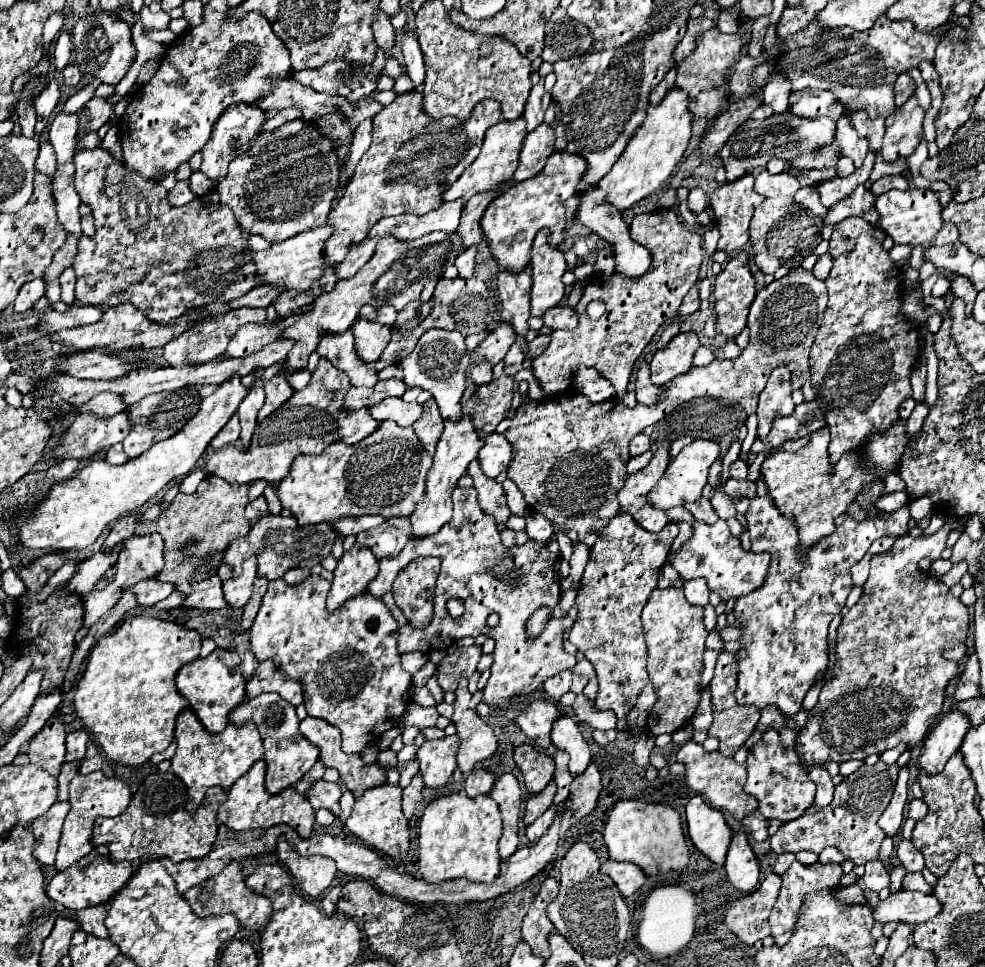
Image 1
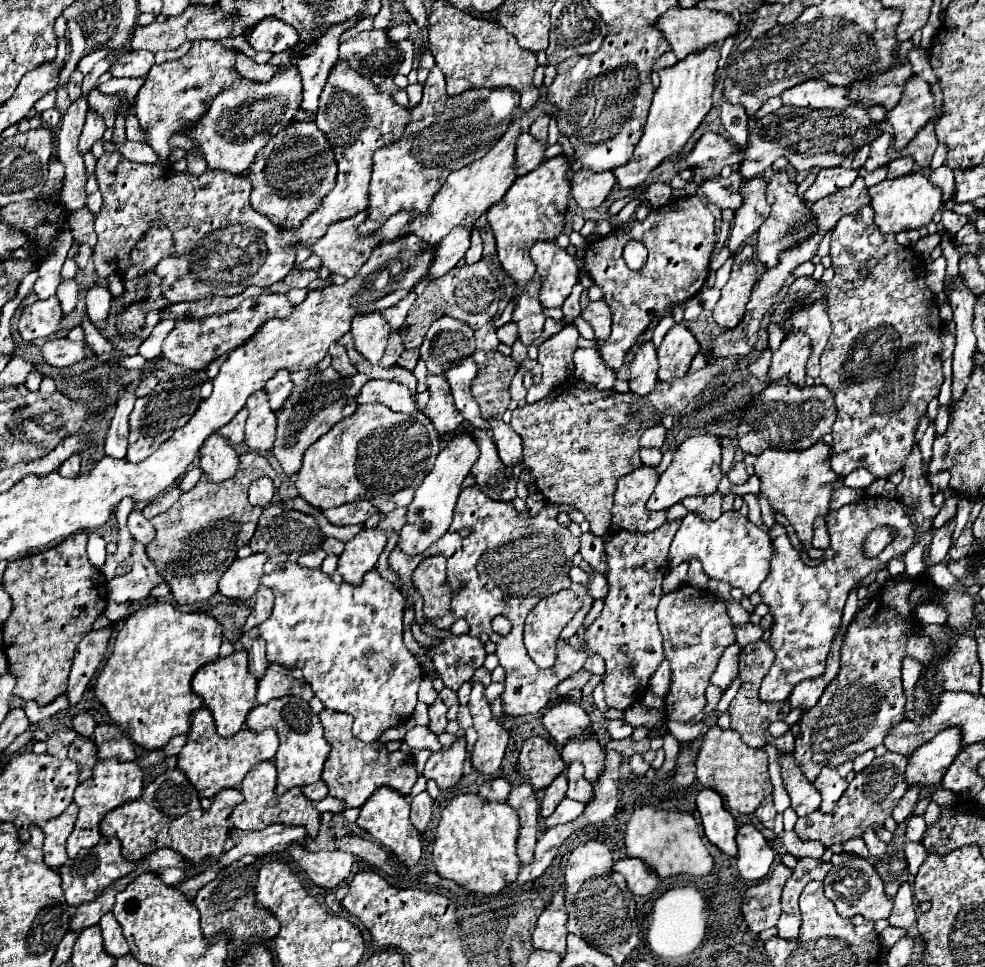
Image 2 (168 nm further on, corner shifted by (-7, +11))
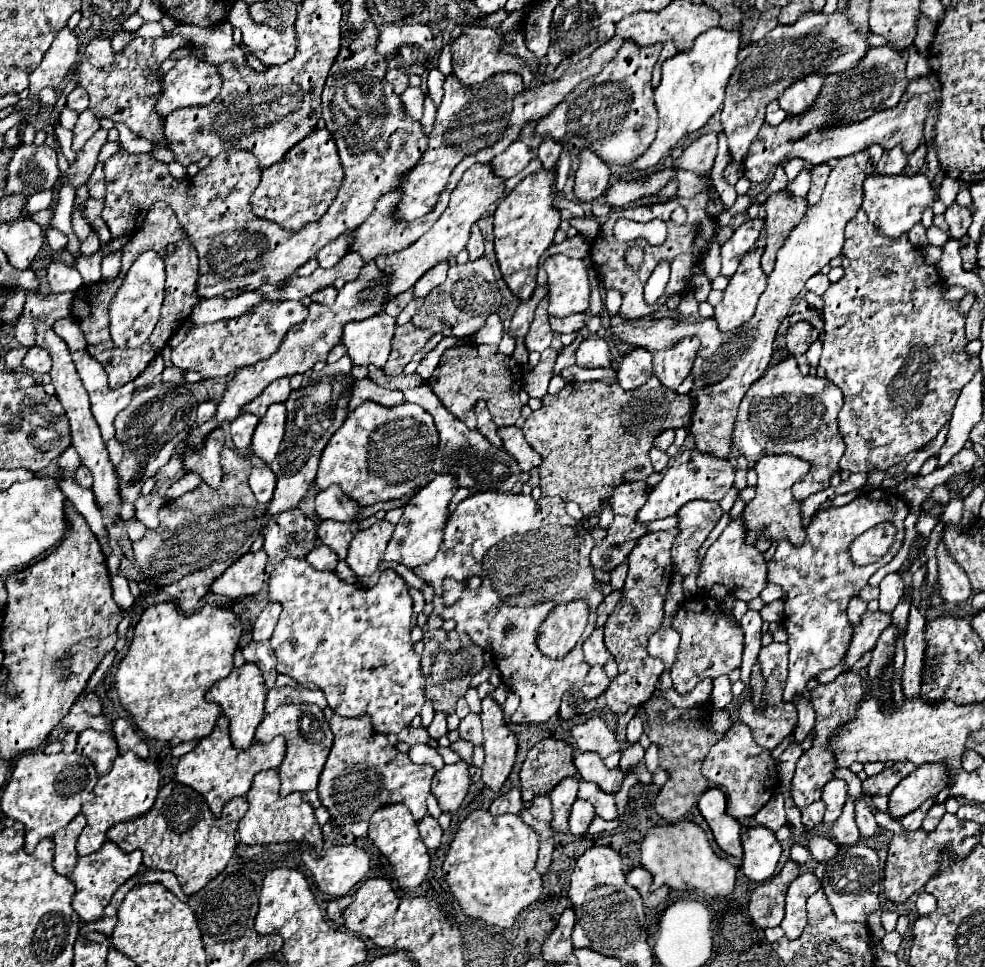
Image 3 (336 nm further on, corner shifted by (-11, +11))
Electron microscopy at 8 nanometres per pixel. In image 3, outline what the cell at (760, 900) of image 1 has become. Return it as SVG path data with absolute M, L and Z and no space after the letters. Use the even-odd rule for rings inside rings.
M789 860L777 876L763 882L749 900L749 914L761 928L775 928L785 916L785 892L789 884L799 876L799 864Z

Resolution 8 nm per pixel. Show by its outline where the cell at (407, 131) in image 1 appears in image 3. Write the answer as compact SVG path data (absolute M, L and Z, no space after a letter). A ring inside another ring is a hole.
M501 72L501 74L489 76L483 84L475 84L475 86L463 86L451 74L447 76L443 90L445 90L445 96L437 110L437 120L431 132L429 148L423 154L421 164L417 164L415 170L411 170L405 176L399 188L403 192L403 200L399 202L395 216L407 222L419 216L425 216L437 204L441 192L447 186L449 174L463 160L463 156L497 142L499 134L507 130L507 116L511 114L513 98L521 94L525 86L519 72Z

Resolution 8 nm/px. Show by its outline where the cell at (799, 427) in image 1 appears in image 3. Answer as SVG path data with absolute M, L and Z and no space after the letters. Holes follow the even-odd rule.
M791 356L771 366L751 390L755 390L753 398L759 398L757 402L761 402L763 408L767 408L767 404L773 406L777 400L777 410L739 410L731 436L733 446L749 462L757 462L763 454L791 454L813 464L811 472L793 484L795 500L805 500L829 488L829 480L839 470L839 460L845 452L845 442L837 430L837 414L843 406L841 390L827 378L801 374Z

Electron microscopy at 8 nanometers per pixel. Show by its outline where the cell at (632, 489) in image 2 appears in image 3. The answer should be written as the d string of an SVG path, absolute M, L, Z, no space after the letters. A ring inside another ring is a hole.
M639 480L639 482L625 482L621 486L617 486L613 490L613 496L611 496L611 508L613 508L613 524L607 528L607 536L605 540L597 542L595 548L591 550L591 564L593 568L597 570L607 570L611 572L613 568L617 568L623 560L627 560L627 556L631 554L635 542L647 534L647 528L643 524L637 524L635 522L635 516L637 512L641 510L641 506L647 502L647 494L649 494L649 486Z

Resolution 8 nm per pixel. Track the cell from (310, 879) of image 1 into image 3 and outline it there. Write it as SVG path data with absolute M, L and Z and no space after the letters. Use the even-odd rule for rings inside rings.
M355 844L331 846L323 858L309 858L307 868L313 872L321 892L331 898L341 898L365 880L371 864L369 854Z

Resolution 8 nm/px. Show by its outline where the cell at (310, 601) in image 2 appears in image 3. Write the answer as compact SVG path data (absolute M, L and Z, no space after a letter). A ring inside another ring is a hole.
M285 558L283 562L279 562L269 578L269 598L273 602L279 602L283 606L281 618L275 626L273 638L271 638L271 646L275 650L277 656L277 666L275 670L279 674L287 674L291 676L297 684L315 684L317 688L321 688L327 696L327 702L331 706L331 710L339 716L371 716L373 726L377 732L381 734L399 734L405 726L409 726L409 722L421 712L423 706L423 674L419 672L419 656L413 650L413 640L411 640L411 614L413 614L413 598L407 592L407 584L405 580L395 572L395 570L385 570L377 582L377 586L373 588L359 588L355 584L347 584L343 582L335 572L321 572L311 568L311 564L307 564L307 560L303 558Z

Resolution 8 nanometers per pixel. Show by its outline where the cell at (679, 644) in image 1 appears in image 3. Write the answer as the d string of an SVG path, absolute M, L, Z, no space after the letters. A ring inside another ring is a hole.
M705 592L691 596L675 614L673 620L677 632L681 634L681 644L677 648L675 664L671 666L673 688L679 694L691 692L697 682L705 678L717 678L723 674L731 674L743 656L743 632L733 616L725 616L719 602Z

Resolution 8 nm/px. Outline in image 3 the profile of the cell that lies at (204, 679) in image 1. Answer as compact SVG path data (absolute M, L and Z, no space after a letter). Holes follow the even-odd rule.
M247 662L241 668L233 668L233 672L227 678L219 680L207 692L207 700L217 702L223 708L223 714L229 718L229 722L231 722L231 726L229 726L231 742L233 742L235 748L247 750L253 744L255 730L261 724L261 720L265 718L265 696L267 696L267 690L265 690L265 684L263 684L261 670L251 662Z

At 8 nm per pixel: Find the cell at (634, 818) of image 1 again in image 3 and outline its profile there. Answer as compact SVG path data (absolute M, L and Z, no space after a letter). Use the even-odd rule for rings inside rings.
M687 820L651 828L641 844L641 864L653 874L651 890L661 886L673 890L701 890L715 900L725 900L735 890L735 866L719 858L709 846L705 832Z

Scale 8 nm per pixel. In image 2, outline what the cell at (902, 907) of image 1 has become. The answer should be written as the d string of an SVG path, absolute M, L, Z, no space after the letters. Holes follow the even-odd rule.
M853 858L849 862L841 864L841 866L833 866L827 872L827 876L823 880L823 886L825 886L825 896L837 906L837 912L843 918L855 916L855 914L865 916L867 920L889 918L889 914L893 910L893 904L895 904L895 900L885 894L883 880L879 878L879 874L863 858Z

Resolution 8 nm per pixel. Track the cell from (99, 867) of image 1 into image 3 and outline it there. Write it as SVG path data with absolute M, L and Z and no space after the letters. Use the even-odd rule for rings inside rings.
M109 840L95 854L79 858L75 872L71 874L71 882L77 888L77 892L73 896L73 908L83 922L97 922L105 916L105 908L111 902L115 890L139 872L141 858L143 858L143 854L139 850L133 850L127 854L127 852L119 850L117 846L113 846Z

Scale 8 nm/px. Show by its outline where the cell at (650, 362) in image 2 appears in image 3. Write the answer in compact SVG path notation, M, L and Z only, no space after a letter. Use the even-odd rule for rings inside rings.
M633 348L623 354L617 368L617 380L625 390L633 390L653 376L651 356L653 354L645 348Z

